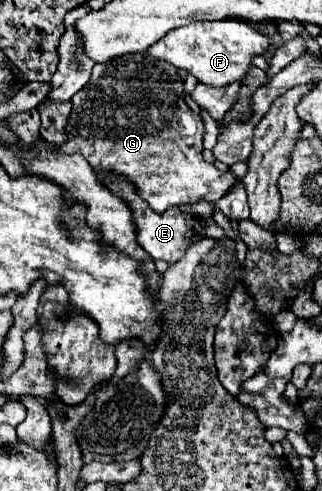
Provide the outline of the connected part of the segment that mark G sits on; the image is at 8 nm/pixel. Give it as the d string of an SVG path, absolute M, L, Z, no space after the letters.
M127 53L127 57L117 57L115 61L107 61L107 65L95 65L91 81L71 99L71 103L73 111L67 121L69 139L63 145L53 147L67 155L81 153L93 169L113 171L131 179L137 193L153 211L163 213L169 207L197 201L217 203L237 183L237 177L231 171L223 173L203 159L203 121L185 103L183 79L167 61L159 61L149 53Z

